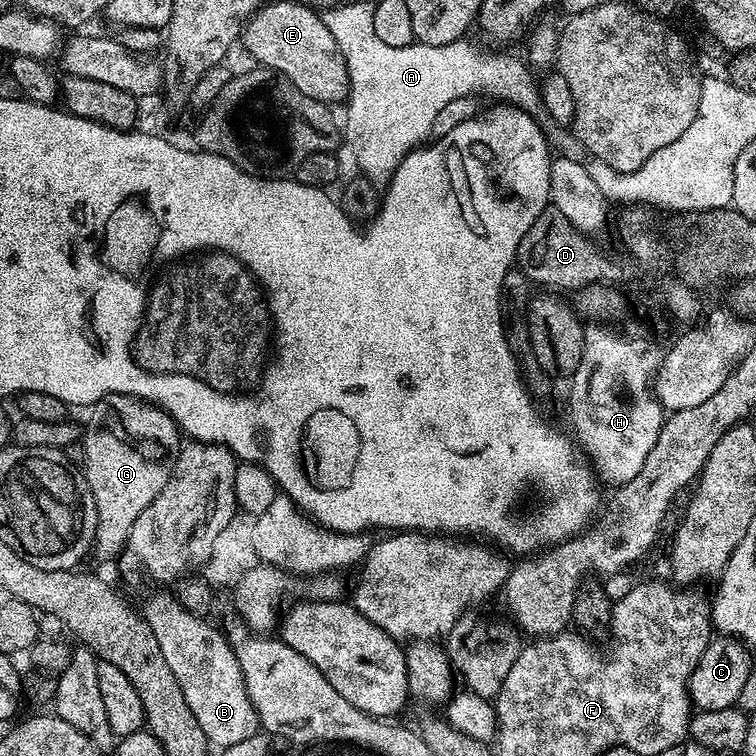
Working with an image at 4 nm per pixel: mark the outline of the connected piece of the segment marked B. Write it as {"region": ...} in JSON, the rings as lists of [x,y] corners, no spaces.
{"region":[[[173,593],[150,597],[142,607],[142,615],[182,689],[190,712],[213,747],[228,748],[260,730],[260,720],[246,693],[237,654],[221,629],[208,624],[203,617],[190,614]]]}

